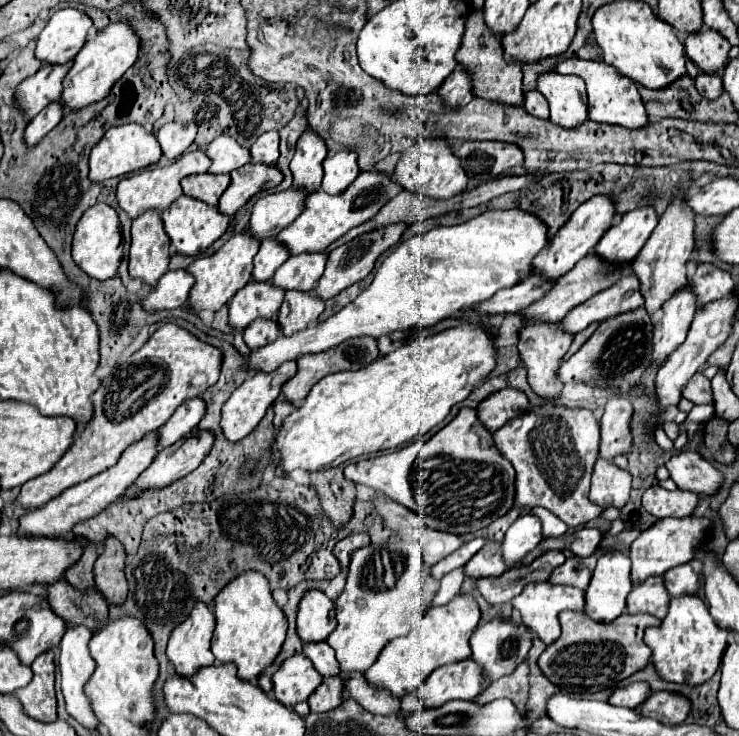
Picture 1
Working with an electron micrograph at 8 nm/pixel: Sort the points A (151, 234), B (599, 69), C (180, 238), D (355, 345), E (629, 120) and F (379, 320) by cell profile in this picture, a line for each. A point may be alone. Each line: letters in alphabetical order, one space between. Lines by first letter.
A
B E
C
D
F

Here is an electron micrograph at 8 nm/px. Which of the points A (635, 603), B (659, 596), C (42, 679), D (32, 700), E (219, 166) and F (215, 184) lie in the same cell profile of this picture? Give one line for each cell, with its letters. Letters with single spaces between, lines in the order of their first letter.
A B
C D
E
F

